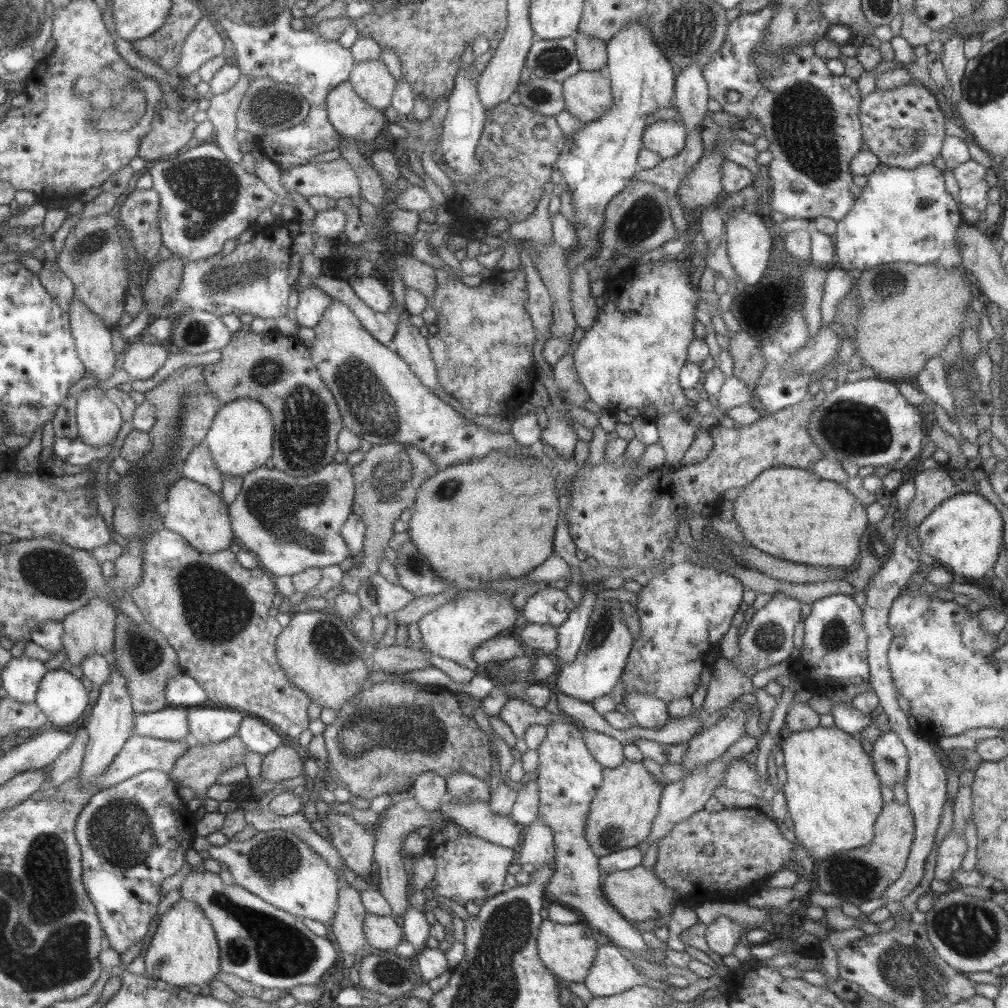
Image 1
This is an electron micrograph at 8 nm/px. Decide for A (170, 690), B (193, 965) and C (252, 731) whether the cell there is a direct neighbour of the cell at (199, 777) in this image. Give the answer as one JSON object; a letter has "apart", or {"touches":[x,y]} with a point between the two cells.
{"A":"apart","B":"apart","C":{"touches":[242,741]}}

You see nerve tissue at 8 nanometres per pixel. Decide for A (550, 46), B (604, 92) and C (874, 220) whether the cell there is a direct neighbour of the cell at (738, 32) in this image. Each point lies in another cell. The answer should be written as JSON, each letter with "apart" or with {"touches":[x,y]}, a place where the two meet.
{"A":"apart","B":"apart","C":{"touches":[850,207]}}

